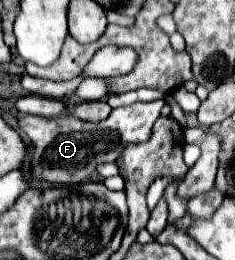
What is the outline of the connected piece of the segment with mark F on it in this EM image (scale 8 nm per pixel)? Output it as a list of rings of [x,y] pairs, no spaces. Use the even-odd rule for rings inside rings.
[[[155,100],[155,102],[137,102],[125,108],[115,108],[107,120],[97,124],[73,118],[69,114],[57,118],[41,118],[29,114],[23,116],[19,120],[19,126],[35,146],[35,152],[31,156],[33,180],[47,182],[47,184],[65,184],[65,186],[89,182],[97,164],[115,162],[121,150],[129,142],[149,140],[151,128],[155,120],[161,116],[163,106],[165,100]]]

